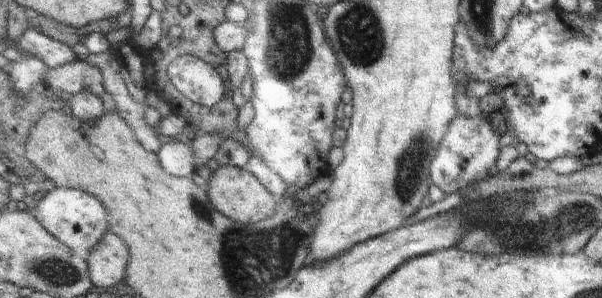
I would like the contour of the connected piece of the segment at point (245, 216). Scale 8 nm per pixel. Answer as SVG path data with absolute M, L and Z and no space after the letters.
M222 165L213 171L207 180L206 190L216 211L244 225L258 224L272 217L278 206L273 195L256 179L256 175L252 175L248 169L232 165Z

